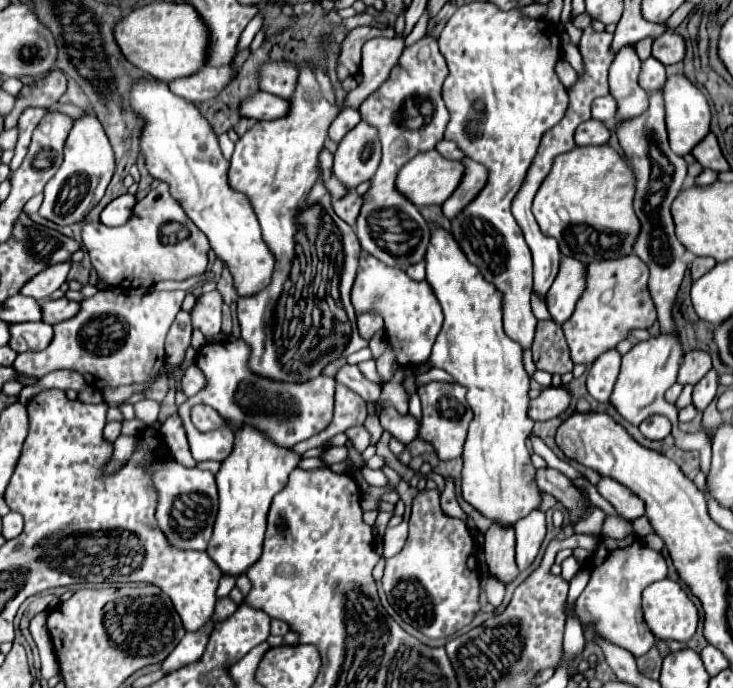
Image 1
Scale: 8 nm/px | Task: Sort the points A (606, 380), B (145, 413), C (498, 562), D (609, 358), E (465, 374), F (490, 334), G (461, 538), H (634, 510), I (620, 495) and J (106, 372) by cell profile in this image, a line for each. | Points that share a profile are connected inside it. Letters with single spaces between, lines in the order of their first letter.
A D
B
C
E F
G
H I
J

